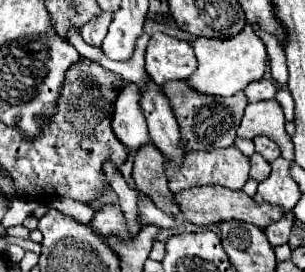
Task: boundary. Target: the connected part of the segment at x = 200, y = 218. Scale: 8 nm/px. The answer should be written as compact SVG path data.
M219 185L191 187L187 191L175 193L175 201L179 203L183 215L195 225L209 225L209 223L219 223L219 221L227 221L227 219L239 219L239 221L247 221L247 223L253 223L253 225L265 229L287 213L285 209L277 209L277 205L255 203L255 199L249 197L245 191L233 191L233 189L219 187Z

